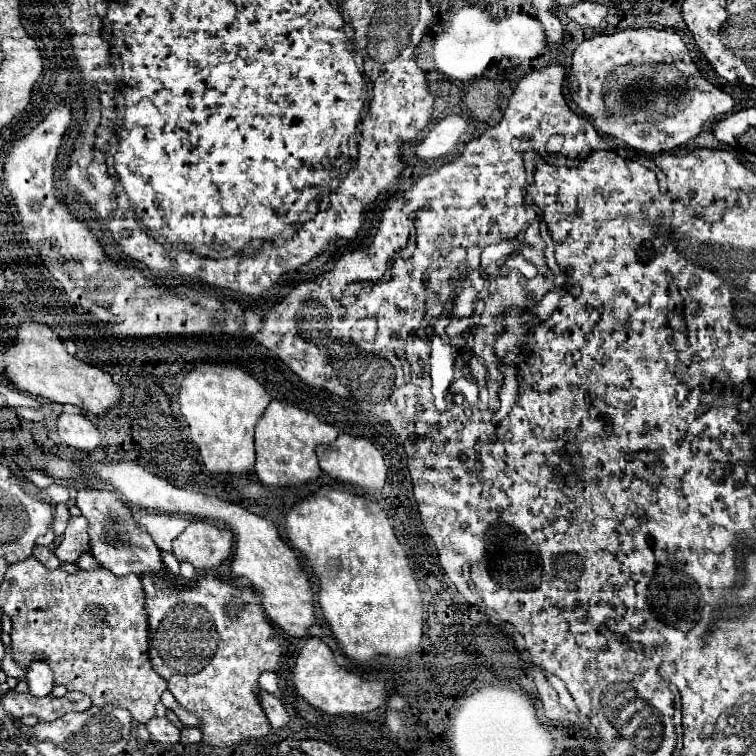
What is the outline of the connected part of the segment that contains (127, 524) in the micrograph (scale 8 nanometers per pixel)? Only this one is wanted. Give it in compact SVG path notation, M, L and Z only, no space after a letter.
M79 490L77 506L81 514L89 520L89 538L91 538L91 554L115 576L127 574L165 574L165 564L161 560L161 552L151 540L151 536L137 528L133 512L127 504L119 500L115 492L99 492L99 490Z

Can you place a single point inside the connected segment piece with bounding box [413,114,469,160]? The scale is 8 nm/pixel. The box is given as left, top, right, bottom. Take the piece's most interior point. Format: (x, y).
(443, 138)

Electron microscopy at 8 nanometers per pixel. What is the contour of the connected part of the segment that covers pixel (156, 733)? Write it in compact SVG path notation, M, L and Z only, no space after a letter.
M155 716L145 726L151 734L151 740L155 740L155 742L163 742L163 744L179 742L179 728L175 728L167 718L157 718Z

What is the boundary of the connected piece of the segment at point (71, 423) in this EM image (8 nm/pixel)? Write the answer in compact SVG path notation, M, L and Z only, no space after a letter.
M61 414L59 422L59 436L67 446L91 452L101 444L99 430L95 428L93 422L89 422L85 416L79 414Z

